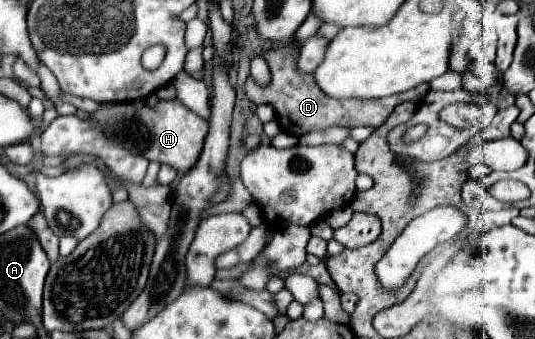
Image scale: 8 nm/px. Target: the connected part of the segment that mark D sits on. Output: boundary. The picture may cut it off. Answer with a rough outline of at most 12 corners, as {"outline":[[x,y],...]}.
{"outline":[[299,46],[267,50],[269,86],[245,82],[253,104],[271,104],[287,134],[381,126],[429,84],[381,100],[327,96],[297,68]]}

